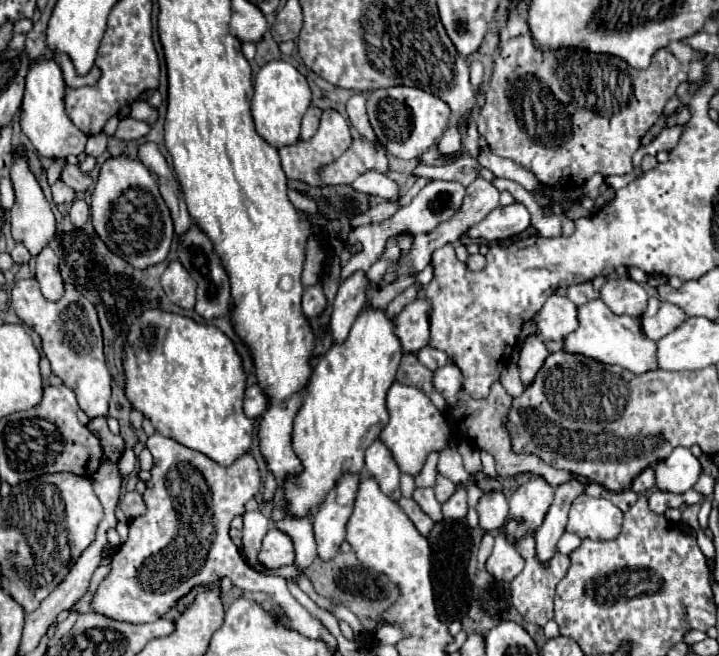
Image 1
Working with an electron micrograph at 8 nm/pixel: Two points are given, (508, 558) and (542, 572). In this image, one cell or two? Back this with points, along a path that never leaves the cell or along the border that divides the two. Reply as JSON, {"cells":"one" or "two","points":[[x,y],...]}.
{"cells":"two","points":[[509,582],[522,572],[525,565],[524,558],[516,551],[512,542]]}

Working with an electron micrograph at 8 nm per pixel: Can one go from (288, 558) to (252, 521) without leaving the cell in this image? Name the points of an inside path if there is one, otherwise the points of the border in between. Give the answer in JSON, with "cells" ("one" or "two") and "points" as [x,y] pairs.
{"cells":"two","points":[[265,569],[265,567],[260,563],[260,561],[258,561],[258,553],[260,552],[262,539],[264,539],[266,533],[271,529],[271,526]]}

